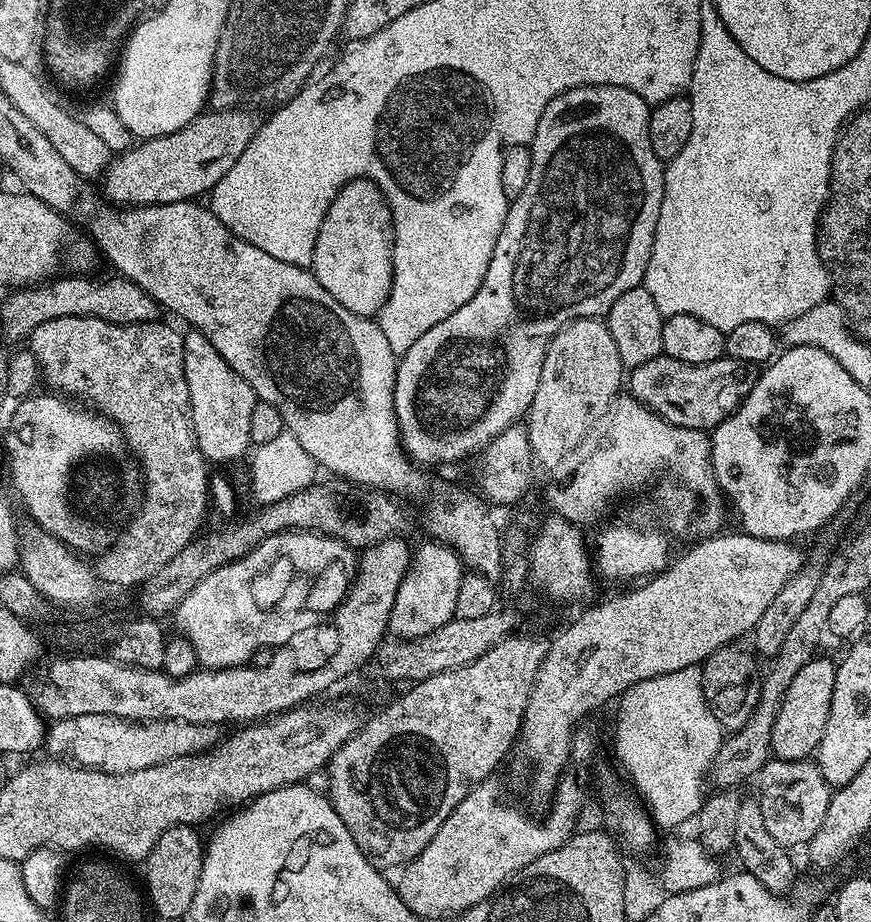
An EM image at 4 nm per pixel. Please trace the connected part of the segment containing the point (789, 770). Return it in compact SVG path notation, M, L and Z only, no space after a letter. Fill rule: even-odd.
M769 759L760 769L760 801L763 821L770 835L782 845L807 845L818 834L818 826L826 819L826 806L830 806L833 789L822 778L820 768L811 759L777 760Z

